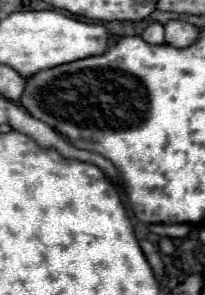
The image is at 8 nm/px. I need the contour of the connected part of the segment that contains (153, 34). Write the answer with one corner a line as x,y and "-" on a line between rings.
153,22
153,24
149,24
149,26
143,30
141,38
143,38
145,42
149,42
149,44
163,44
163,42
165,42
163,24
159,24
159,22

